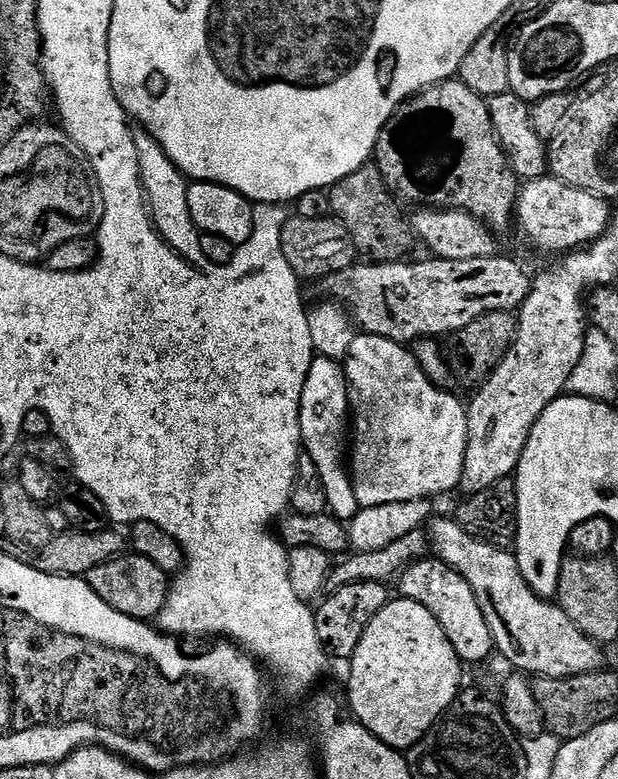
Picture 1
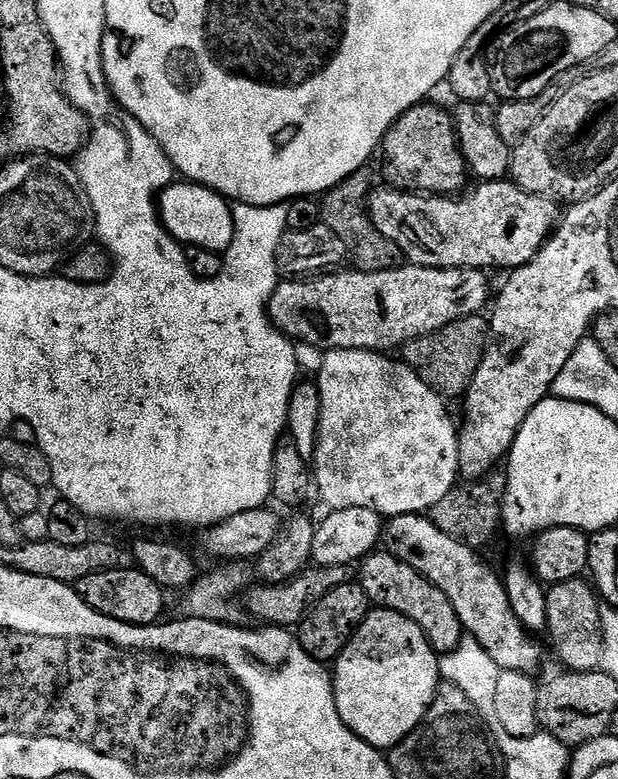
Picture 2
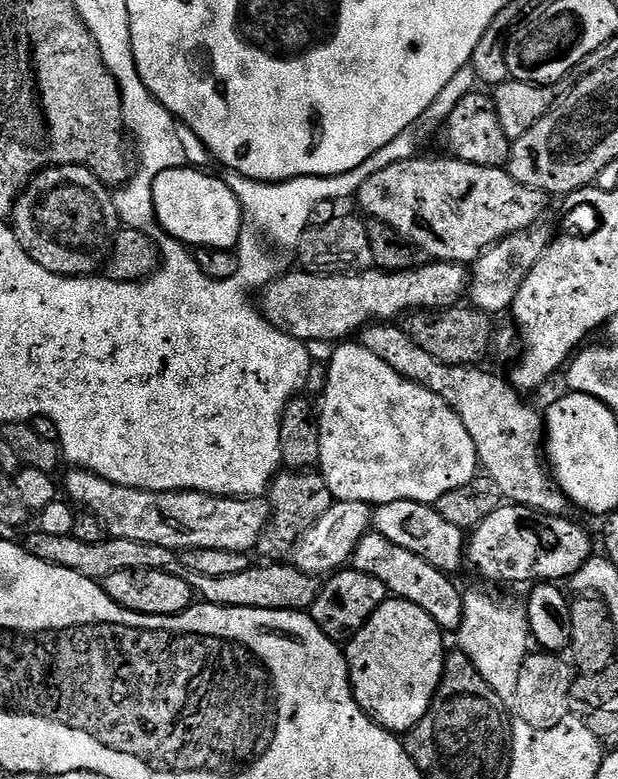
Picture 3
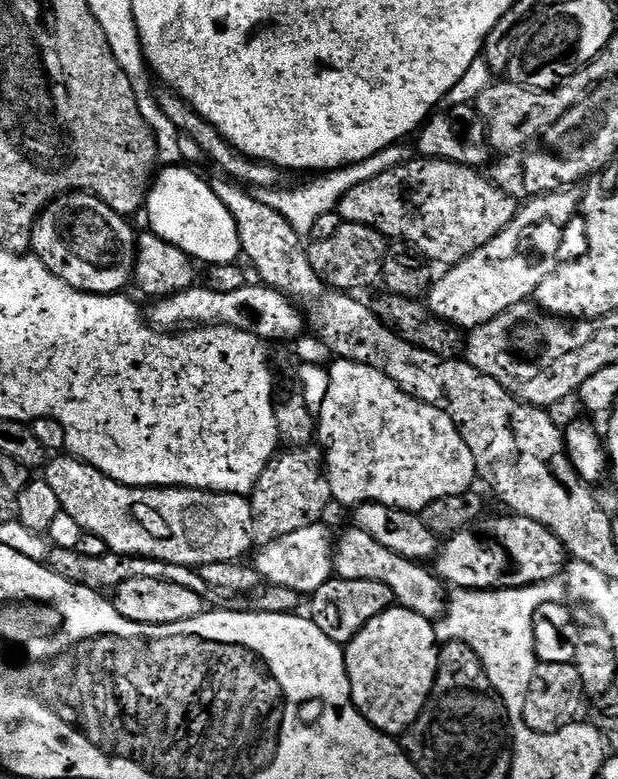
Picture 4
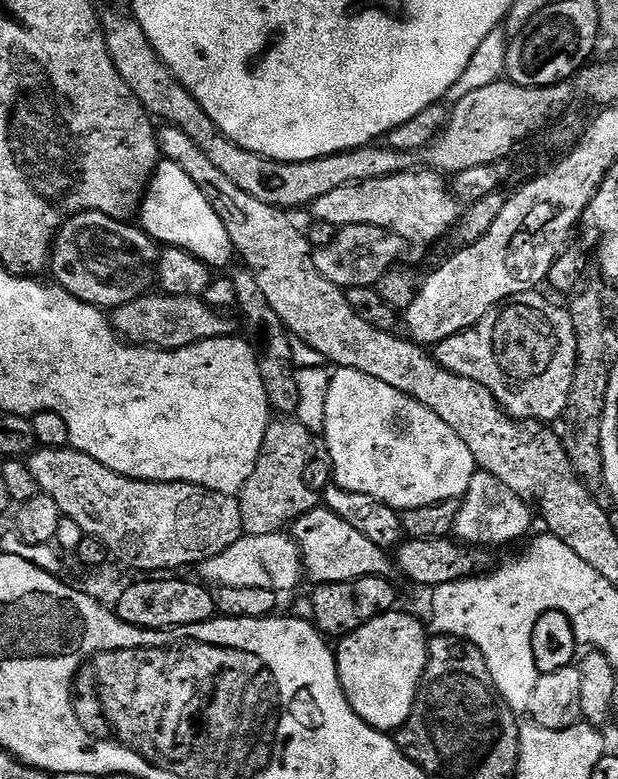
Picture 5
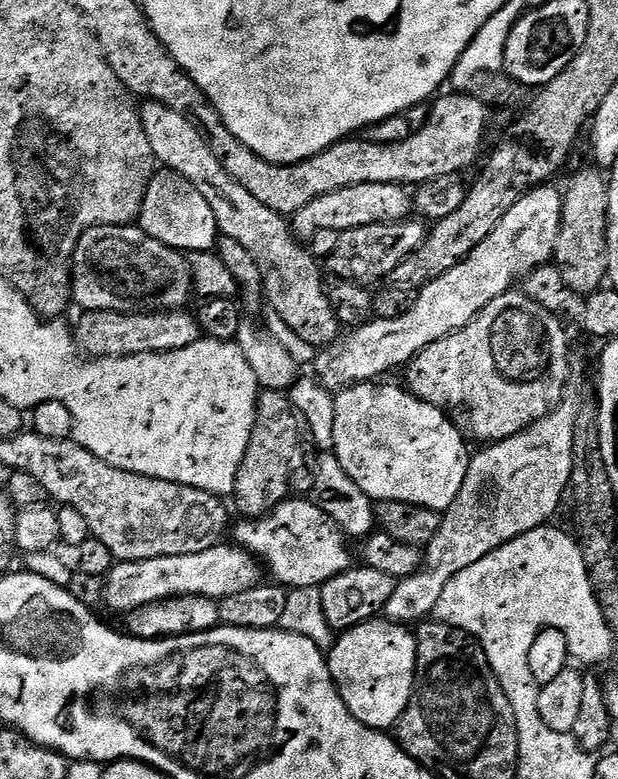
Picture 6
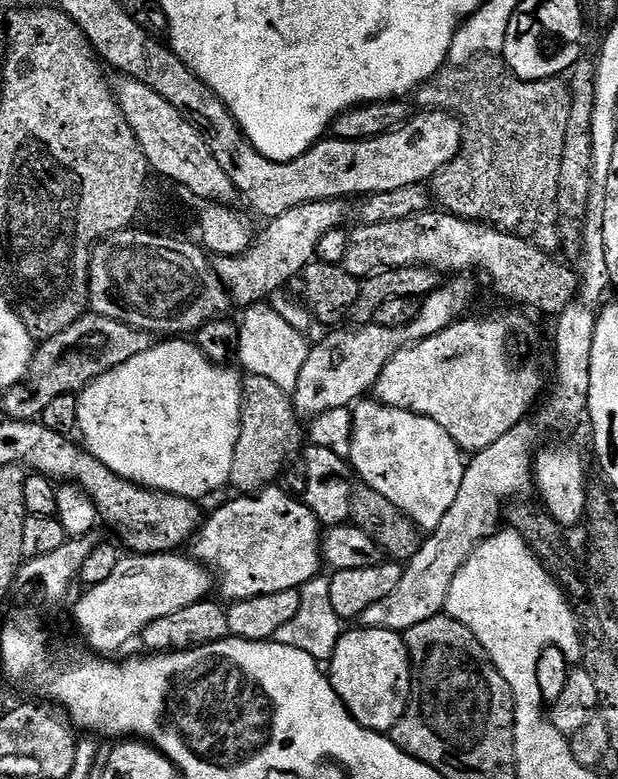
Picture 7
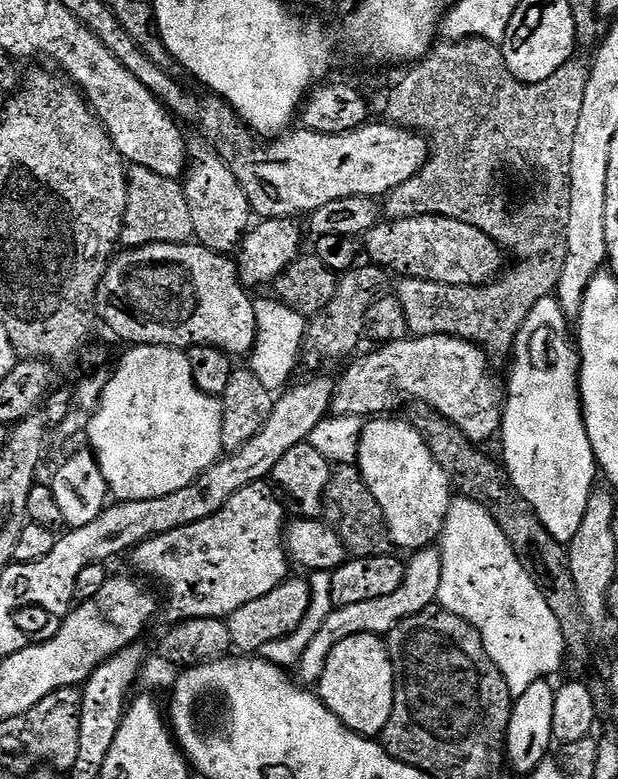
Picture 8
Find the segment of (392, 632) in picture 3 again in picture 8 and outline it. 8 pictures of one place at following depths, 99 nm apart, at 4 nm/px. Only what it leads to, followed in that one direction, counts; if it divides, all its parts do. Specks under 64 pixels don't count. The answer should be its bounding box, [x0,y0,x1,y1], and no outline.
[318,634,396,738]

